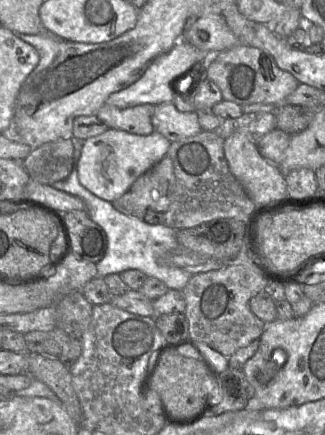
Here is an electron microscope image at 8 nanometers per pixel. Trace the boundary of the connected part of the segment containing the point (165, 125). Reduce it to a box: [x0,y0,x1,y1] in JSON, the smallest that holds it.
[152,102,202,142]

